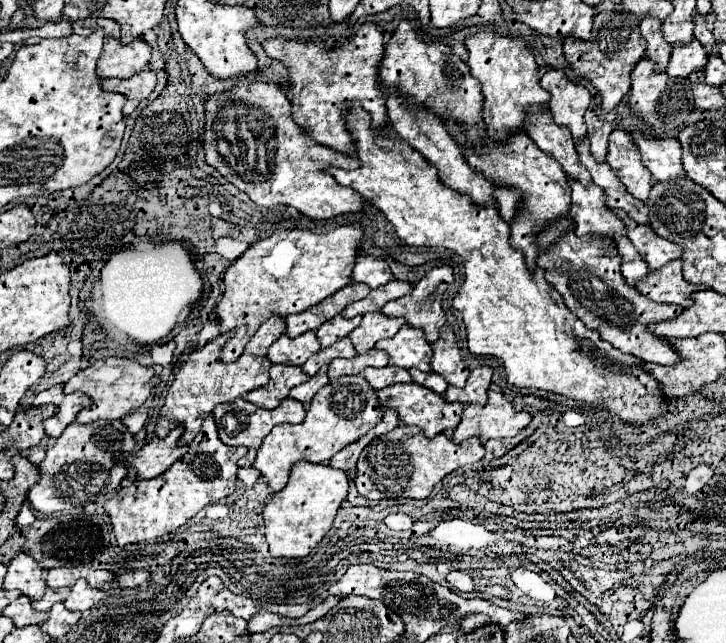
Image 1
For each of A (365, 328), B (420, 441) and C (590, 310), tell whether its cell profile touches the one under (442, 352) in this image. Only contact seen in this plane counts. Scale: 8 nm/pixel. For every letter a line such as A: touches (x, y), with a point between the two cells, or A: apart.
A: apart
B: apart
C: apart

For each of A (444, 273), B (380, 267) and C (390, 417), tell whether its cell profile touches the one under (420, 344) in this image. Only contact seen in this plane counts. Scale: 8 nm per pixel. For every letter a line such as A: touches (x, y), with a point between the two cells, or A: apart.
A: touches (420, 329)
B: apart
C: apart

